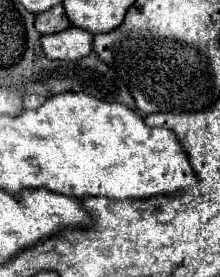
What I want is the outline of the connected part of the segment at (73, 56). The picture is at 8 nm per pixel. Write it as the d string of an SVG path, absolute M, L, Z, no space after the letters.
M70 26L66 32L44 34L42 50L50 60L80 60L92 52L92 34Z

